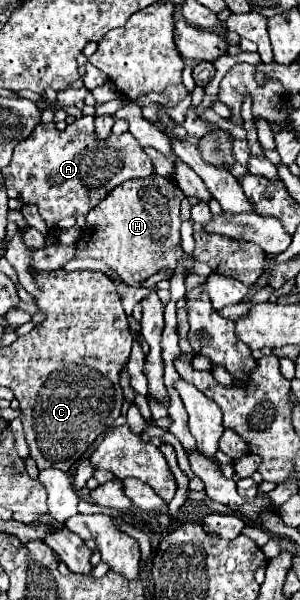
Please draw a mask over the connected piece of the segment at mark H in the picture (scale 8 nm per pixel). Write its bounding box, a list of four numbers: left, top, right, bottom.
[76,174,194,288]

